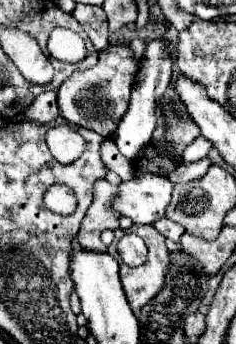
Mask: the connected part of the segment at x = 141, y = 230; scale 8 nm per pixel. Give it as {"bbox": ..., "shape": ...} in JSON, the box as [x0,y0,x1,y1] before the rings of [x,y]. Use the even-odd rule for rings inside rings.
{"bbox":[108,225,168,311],"shape":[[[132,225],[128,231],[136,233],[144,239],[144,243],[148,247],[146,261],[140,267],[128,267],[118,257],[116,243],[112,243],[108,247],[108,253],[120,263],[120,279],[122,279],[126,299],[128,299],[132,311],[138,311],[160,291],[160,287],[164,283],[168,249],[164,245],[164,237],[152,225]]]}

